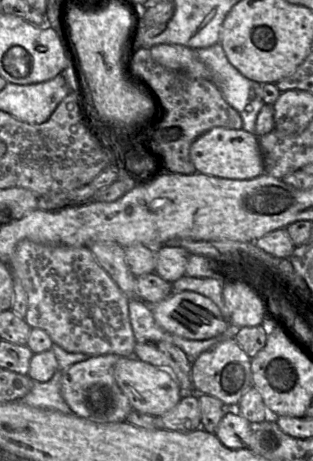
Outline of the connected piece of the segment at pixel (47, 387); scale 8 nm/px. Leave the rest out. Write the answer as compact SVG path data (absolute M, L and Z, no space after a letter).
M58 369L48 382L35 382L30 392L20 401L35 408L72 413L61 393L63 371Z

